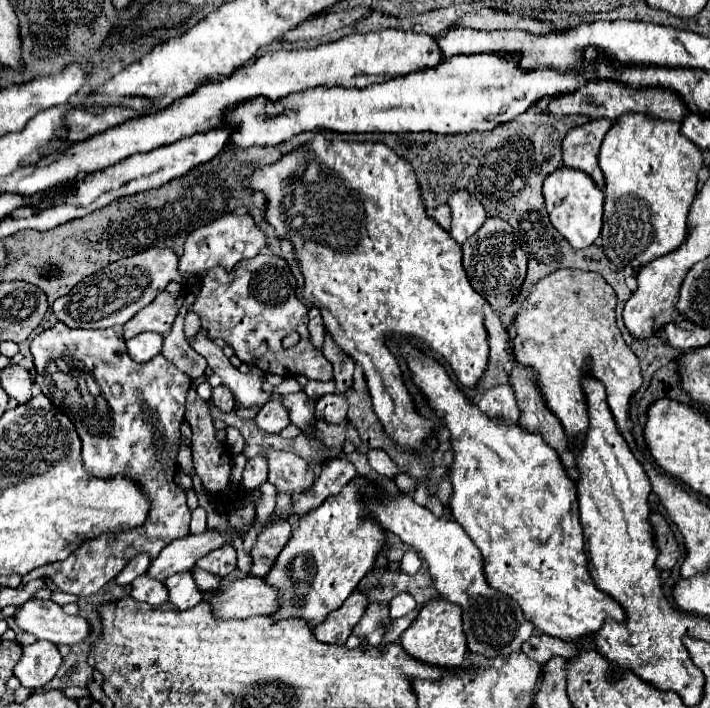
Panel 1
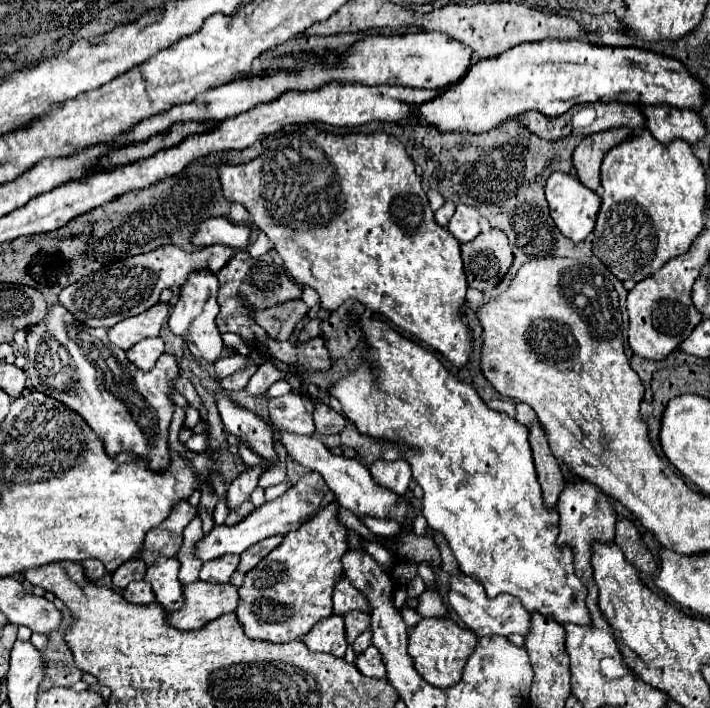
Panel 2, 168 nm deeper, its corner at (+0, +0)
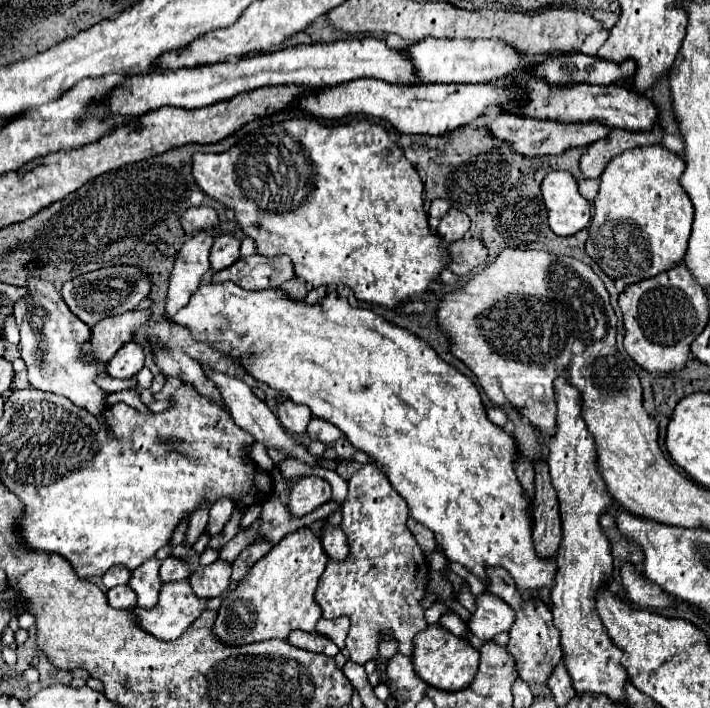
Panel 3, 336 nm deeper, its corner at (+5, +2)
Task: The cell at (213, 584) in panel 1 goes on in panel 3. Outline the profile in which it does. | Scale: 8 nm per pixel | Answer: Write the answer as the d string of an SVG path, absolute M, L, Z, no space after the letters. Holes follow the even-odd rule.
M169 555L163 563L161 563L161 569L159 569L159 575L163 581L177 581L177 579L187 579L191 573L191 565L181 559L181 557L173 557Z

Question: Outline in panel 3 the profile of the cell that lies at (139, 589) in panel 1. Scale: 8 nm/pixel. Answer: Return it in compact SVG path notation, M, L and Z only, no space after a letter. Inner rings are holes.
M121 585L121 587L109 589L107 591L107 599L109 599L109 605L115 607L115 609L133 609L137 605L135 591L129 585Z

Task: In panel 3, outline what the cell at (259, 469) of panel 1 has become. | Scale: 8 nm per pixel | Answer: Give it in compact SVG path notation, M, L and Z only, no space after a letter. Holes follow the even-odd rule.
M221 497L219 501L215 501L215 505L209 511L209 523L207 523L207 531L211 535L219 533L225 527L225 523L229 521L229 517L233 513L233 507L235 505L233 505L233 501L229 497Z

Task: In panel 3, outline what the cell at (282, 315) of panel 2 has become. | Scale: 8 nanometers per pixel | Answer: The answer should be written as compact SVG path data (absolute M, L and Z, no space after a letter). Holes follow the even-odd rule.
M295 277L295 279L287 281L287 283L281 287L281 291L283 291L285 295L289 295L289 299L291 299L291 301L303 301L303 299L307 297L305 281L303 281L303 279L299 279L299 277Z

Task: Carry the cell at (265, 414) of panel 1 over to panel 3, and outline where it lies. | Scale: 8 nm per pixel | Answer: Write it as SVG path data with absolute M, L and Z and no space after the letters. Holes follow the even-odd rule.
M285 399L277 407L277 417L289 433L303 435L307 429L307 423L311 419L311 411L307 409L307 405L297 405L291 399Z

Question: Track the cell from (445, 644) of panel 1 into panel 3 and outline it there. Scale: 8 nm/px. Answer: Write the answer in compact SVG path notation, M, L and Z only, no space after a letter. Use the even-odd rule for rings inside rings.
M437 623L427 625L423 631L419 631L415 635L411 659L413 659L415 673L427 685L443 689L443 691L459 691L459 689L467 687L473 681L473 675L475 675L477 665L479 665L477 649L473 649L467 639L461 639L461 637L449 633L447 629L443 629Z

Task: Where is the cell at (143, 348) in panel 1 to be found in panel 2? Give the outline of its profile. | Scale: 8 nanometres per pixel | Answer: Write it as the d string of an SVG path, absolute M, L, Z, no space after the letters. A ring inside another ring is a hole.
M152 337L152 339L144 339L144 341L136 343L134 347L130 347L126 351L126 357L138 369L148 371L148 369L154 367L154 363L158 361L158 357L162 353L164 353L164 341L160 337Z

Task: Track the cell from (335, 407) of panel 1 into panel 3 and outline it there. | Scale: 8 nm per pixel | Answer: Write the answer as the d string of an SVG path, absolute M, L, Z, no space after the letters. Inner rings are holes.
M313 417L313 419L309 421L307 435L309 435L313 441L321 441L321 443L331 445L331 443L335 443L335 441L339 439L341 431L335 429L329 421L323 421L323 419L319 419L319 417Z

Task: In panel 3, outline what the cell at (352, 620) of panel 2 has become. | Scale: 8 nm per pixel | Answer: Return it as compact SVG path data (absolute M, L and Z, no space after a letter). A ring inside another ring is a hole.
M337 617L337 619L321 619L317 623L317 633L329 637L343 653L345 653L345 637L349 633L351 621L349 617Z

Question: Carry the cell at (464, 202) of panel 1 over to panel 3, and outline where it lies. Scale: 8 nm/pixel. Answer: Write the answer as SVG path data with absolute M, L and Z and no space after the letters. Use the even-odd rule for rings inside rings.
M451 209L451 211L441 219L441 223L439 223L439 227L437 227L437 233L443 235L443 239L445 239L447 243L453 243L453 241L463 239L463 235L469 231L469 227L471 227L469 217L467 217L463 211L459 211L459 209Z

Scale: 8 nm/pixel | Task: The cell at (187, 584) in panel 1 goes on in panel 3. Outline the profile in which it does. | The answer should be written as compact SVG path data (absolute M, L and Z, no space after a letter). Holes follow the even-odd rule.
M149 559L141 567L137 567L131 573L129 587L137 593L139 607L141 609L153 609L159 599L159 589L163 587L163 581L159 577L159 559Z

